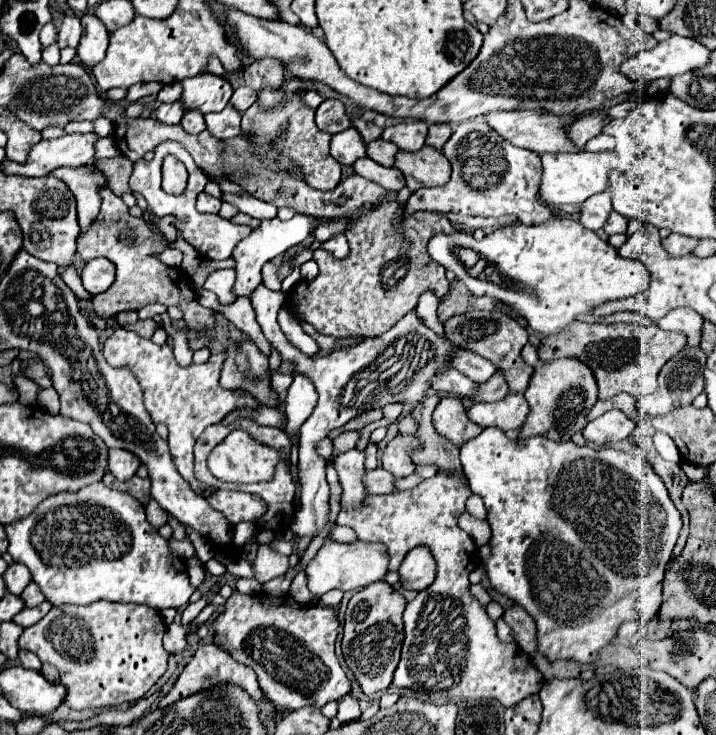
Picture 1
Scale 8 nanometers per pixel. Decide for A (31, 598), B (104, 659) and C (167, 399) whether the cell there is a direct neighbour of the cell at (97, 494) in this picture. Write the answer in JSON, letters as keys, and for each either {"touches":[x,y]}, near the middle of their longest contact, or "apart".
{"A":{"touches":[40,589]},"B":{"touches":[110,601]},"C":"apart"}

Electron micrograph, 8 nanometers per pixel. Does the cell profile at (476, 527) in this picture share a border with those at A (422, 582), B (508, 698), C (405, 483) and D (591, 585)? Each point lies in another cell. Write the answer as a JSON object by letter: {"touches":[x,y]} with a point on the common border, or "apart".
{"A":"apart","B":{"touches":[465,531]},"C":"apart","D":{"touches":[490,530]}}

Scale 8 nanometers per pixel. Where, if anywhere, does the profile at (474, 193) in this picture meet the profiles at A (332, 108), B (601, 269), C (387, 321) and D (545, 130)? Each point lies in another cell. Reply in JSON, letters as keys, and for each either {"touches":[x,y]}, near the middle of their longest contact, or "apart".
{"A":"apart","B":{"touches":[536,224]},"C":{"touches":[422,210]},"D":{"touches":[507,140]}}

